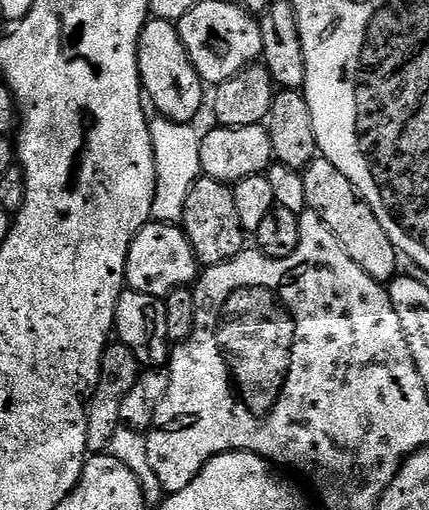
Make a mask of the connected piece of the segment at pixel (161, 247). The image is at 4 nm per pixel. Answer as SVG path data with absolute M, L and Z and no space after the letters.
M150 222L135 234L131 250L127 250L125 282L128 291L164 298L177 288L190 287L198 276L197 255L193 253L191 242L185 237L184 228L177 224Z

